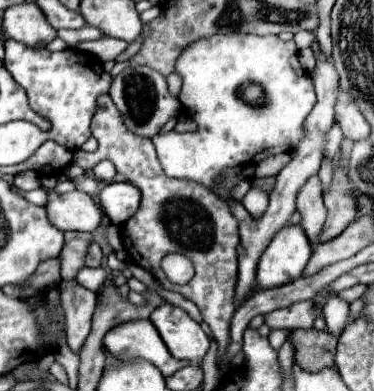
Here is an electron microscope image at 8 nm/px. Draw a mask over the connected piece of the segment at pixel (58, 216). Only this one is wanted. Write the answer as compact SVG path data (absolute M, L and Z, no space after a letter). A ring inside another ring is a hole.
M81 191L73 193L47 193L47 217L59 231L93 231L101 221L101 209L95 201Z

